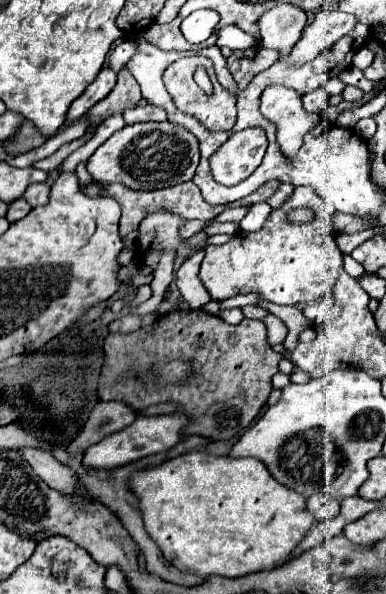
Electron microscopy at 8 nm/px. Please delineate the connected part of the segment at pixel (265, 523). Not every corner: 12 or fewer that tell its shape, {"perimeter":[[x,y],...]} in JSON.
{"perimeter":[[191,450],[133,472],[177,570],[239,578],[315,524],[257,458]]}

